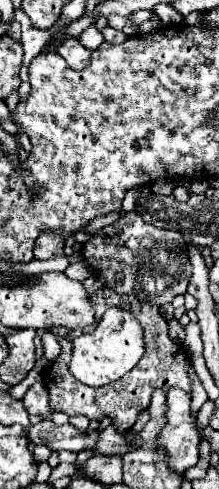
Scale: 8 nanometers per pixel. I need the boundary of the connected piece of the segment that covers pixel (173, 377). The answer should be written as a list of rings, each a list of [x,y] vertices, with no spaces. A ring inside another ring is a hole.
[[[143,303],[139,309],[133,309],[135,317],[139,319],[143,331],[145,331],[145,355],[141,357],[141,361],[119,381],[111,383],[111,387],[87,387],[83,383],[79,383],[71,373],[69,373],[69,361],[71,361],[71,341],[75,337],[79,337],[83,331],[75,329],[75,331],[65,331],[61,327],[53,327],[51,333],[57,335],[63,351],[61,355],[51,363],[47,375],[45,375],[45,387],[49,391],[49,401],[51,401],[51,409],[53,411],[63,411],[65,415],[85,415],[89,419],[97,419],[101,421],[103,417],[109,417],[113,421],[113,427],[121,433],[125,433],[127,429],[133,427],[137,413],[141,413],[143,409],[149,407],[151,401],[151,393],[155,387],[163,387],[165,391],[169,387],[181,387],[185,391],[191,391],[191,379],[187,375],[187,367],[189,367],[189,359],[185,355],[185,349],[177,343],[173,343],[167,337],[167,321],[161,315],[159,307],[155,303]]]

